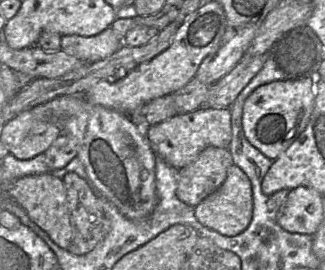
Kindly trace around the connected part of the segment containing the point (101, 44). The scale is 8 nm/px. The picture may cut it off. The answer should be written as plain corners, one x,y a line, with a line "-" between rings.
109,27
94,36
64,35
61,50
84,63
94,63
106,59
123,45
123,39

